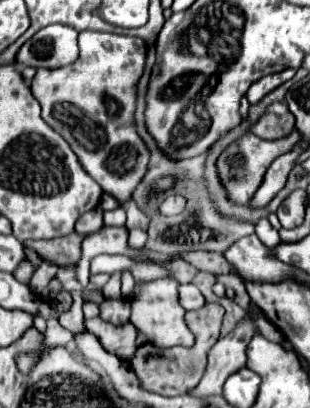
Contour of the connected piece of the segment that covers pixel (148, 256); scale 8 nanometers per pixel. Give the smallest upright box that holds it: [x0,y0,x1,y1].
[78,226,184,286]

